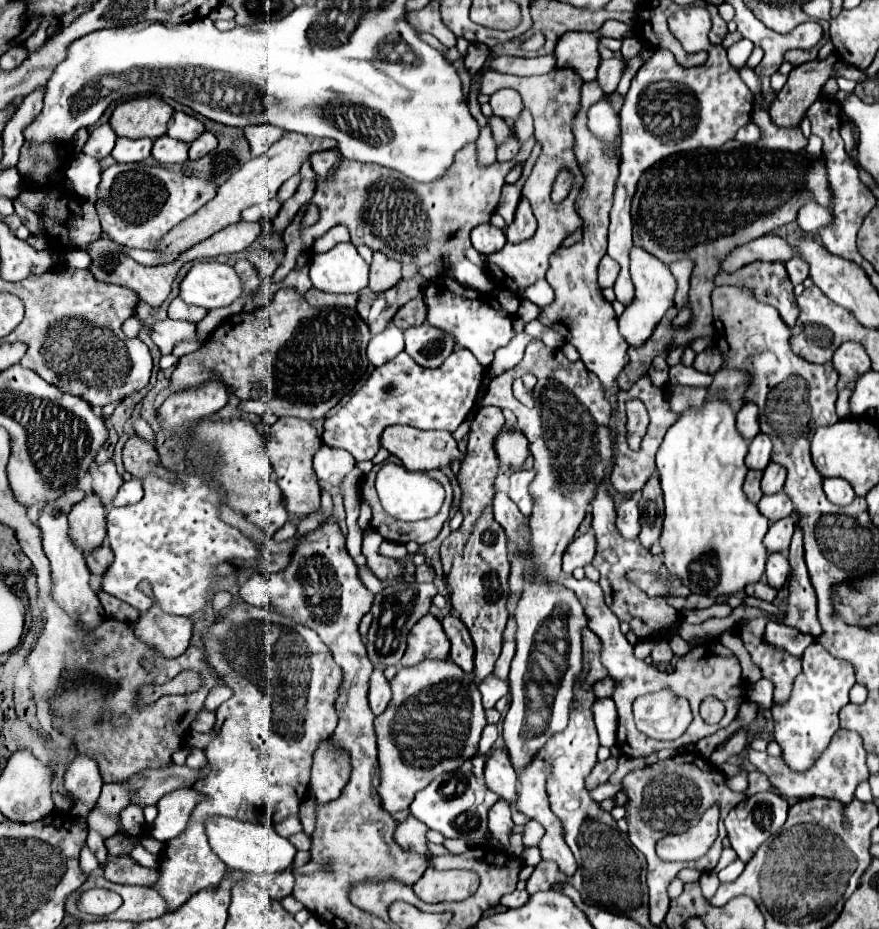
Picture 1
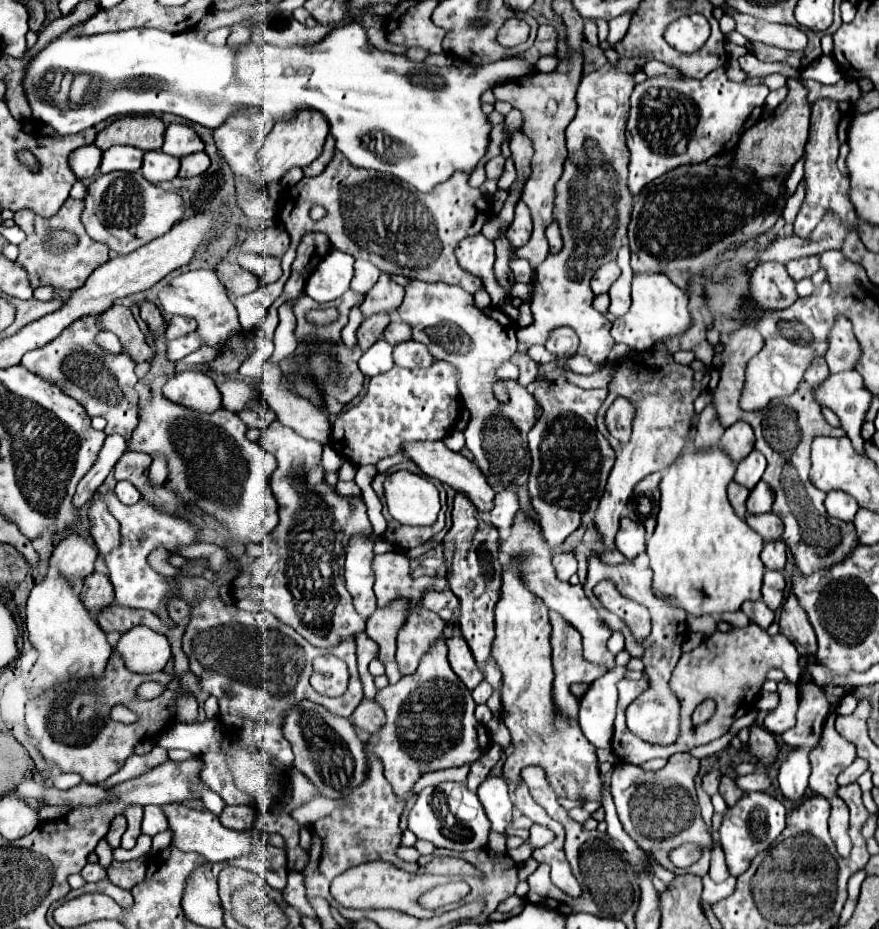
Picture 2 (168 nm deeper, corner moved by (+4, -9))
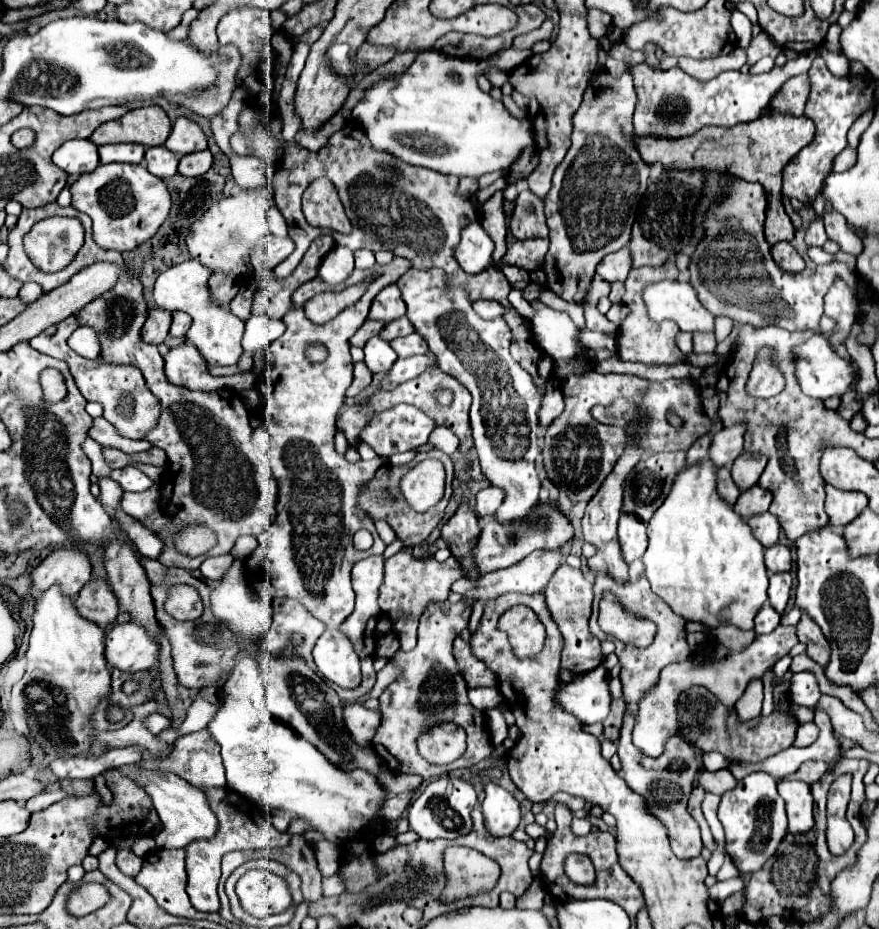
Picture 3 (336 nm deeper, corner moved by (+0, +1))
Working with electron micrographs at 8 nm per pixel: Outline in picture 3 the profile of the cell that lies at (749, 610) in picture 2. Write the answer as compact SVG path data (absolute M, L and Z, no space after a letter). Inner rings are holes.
M765 603L755 617L755 633L757 635L771 633L779 625L779 621L781 621L781 615L775 609L771 609L769 603Z

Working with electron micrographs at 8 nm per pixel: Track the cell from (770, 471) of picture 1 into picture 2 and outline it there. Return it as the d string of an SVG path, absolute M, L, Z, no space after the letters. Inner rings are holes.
M761 481L751 491L751 495L747 499L747 509L749 509L749 513L767 513L767 511L771 511L773 499L775 499L775 495L773 495L771 487L765 481Z

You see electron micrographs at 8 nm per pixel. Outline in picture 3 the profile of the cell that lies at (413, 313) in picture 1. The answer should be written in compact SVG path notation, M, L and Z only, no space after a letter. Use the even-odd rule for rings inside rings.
M399 317L399 319L391 321L391 323L387 323L387 325L383 327L383 333L379 333L379 335L383 335L385 341L393 341L393 339L405 337L405 335L409 335L409 333L413 333L411 321L409 321L407 317Z

